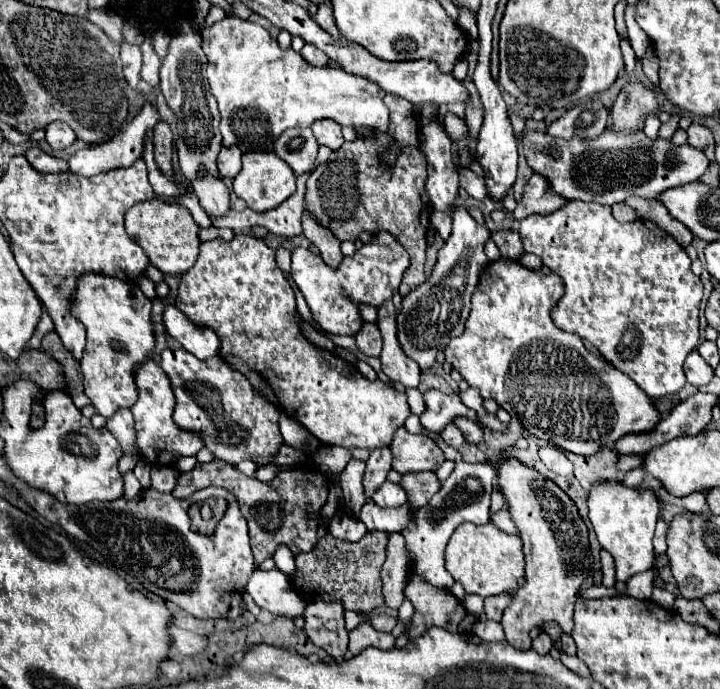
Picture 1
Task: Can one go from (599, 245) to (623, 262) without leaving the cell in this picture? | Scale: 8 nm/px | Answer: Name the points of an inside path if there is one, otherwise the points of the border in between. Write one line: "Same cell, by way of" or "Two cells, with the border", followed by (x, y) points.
Same cell, by way of (608, 256)

